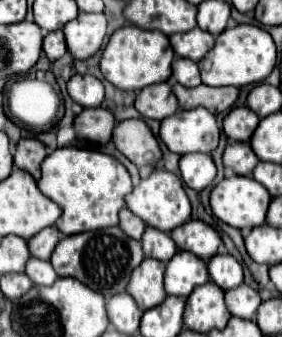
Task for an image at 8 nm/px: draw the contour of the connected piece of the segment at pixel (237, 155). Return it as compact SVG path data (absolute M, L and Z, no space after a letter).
M229 143L223 151L223 165L233 169L237 175L251 175L259 163L249 143Z

